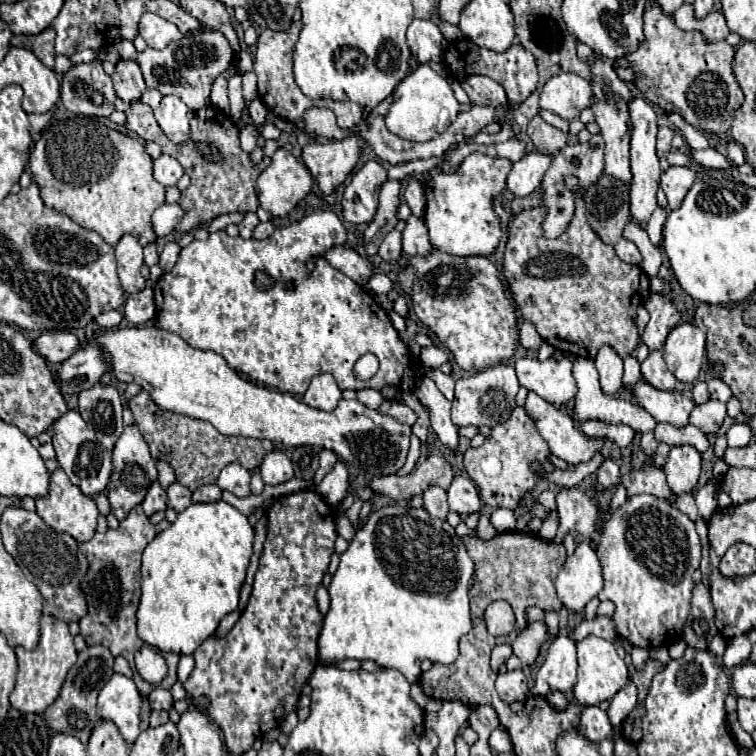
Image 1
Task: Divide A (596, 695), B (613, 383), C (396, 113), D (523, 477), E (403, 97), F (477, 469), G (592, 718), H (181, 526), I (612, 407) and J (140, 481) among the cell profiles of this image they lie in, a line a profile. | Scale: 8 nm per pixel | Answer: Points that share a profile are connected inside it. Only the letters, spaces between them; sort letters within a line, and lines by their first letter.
A
B
C E
D F
G
H
I
J

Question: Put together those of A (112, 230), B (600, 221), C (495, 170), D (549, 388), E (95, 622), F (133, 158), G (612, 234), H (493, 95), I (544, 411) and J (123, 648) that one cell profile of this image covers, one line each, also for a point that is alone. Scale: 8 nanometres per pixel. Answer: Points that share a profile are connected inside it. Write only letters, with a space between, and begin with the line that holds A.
A F
B G
C
D
E J
H
I

